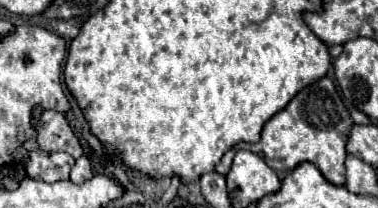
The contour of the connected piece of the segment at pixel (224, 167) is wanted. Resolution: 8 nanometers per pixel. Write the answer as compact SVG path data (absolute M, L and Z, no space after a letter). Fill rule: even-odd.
M323 77L321 81L299 91L283 111L273 115L265 123L259 143L255 143L255 145L249 145L243 141L237 143L221 157L215 171L225 175L231 167L235 153L245 149L245 151L257 153L275 171L293 171L297 165L309 161L323 173L323 177L329 183L343 185L345 183L345 137L349 135L351 125L353 125L353 121L333 85L333 81L329 77Z

